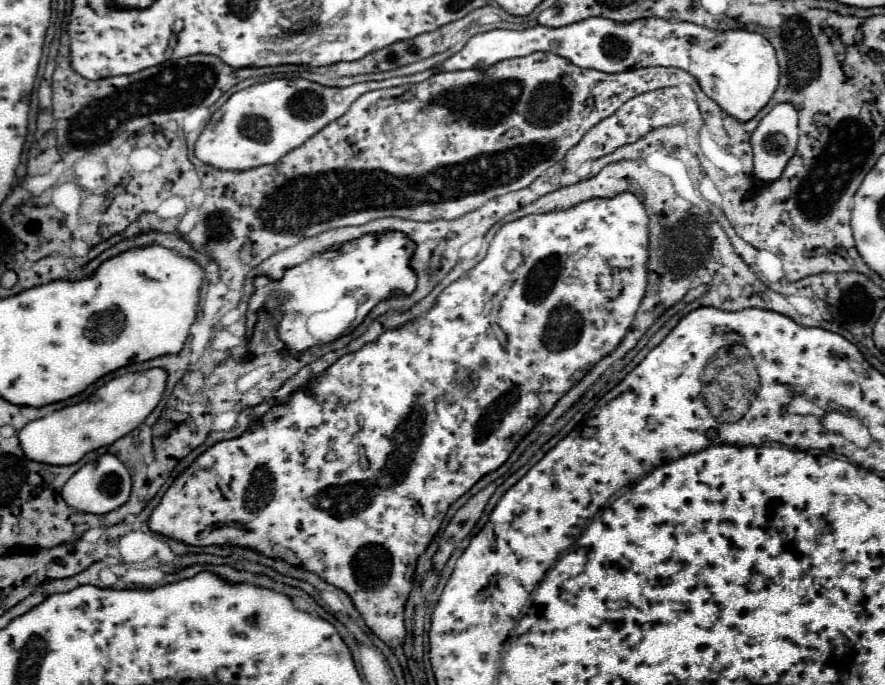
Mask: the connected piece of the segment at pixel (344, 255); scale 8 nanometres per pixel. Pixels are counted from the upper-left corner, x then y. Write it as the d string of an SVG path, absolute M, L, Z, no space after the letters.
M402 232L368 234L344 244L338 252L312 256L306 264L286 270L284 278L278 282L264 276L256 278L256 292L250 298L248 308L248 334L256 324L256 312L268 306L266 302L272 294L282 294L280 300L268 308L282 314L278 322L278 336L286 342L286 350L294 356L310 346L326 344L348 334L380 300L392 292L414 292L416 274L408 266L412 250L414 244Z

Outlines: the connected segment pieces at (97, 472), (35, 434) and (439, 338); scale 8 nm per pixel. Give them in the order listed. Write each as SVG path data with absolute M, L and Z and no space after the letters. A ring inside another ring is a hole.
M104 454L94 462L84 464L62 488L62 498L68 506L90 512L90 514L106 514L120 508L130 496L130 474L122 462L116 462L116 456Z
M162 368L124 374L100 386L88 400L38 418L18 432L22 450L30 460L44 464L76 464L86 452L110 446L118 438L136 430L160 402L168 374Z
M622 192L622 194L612 196L612 198L594 198L594 200L586 200L586 202L582 202L582 204L576 204L574 208L568 208L568 210L558 210L558 212L548 212L548 214L530 214L530 216L522 216L522 218L518 218L518 220L514 220L514 222L504 224L504 226L496 232L494 240L490 242L490 248L488 248L488 254L484 256L484 260L478 262L472 270L468 270L466 276L462 276L462 278L454 280L452 284L448 284L448 286L440 292L440 296L436 298L434 306L432 306L428 312L424 312L422 316L418 316L418 318L414 318L414 320L410 320L410 322L404 322L402 326L398 326L398 328L394 328L394 330L382 332L378 340L374 340L374 342L370 342L370 344L364 344L360 350L338 358L338 360L334 362L334 366L330 366L330 370L334 370L334 374L338 374L338 378L342 378L344 382L349 382L349 386L358 386L358 388L360 388L360 392L362 392L360 400L350 402L346 407L342 407L336 406L335 403L338 399L336 396L331 396L324 404L317 404L314 401L314 412L312 412L312 410L302 410L302 404L294 404L294 402L290 402L292 406L286 406L286 404L284 404L284 406L280 406L280 404L278 404L278 406L272 406L272 408L260 418L260 422L258 422L256 426L252 426L250 430L242 432L238 438L230 438L230 440L216 442L212 448L208 448L206 452L202 452L202 454L172 482L172 486L170 486L170 488L166 490L166 494L162 496L160 504L158 504L158 506L154 508L154 512L150 514L150 520L148 520L150 530L152 530L152 532L158 532L158 534L162 534L162 536L168 536L168 538L182 540L182 542L186 542L186 544L194 544L194 546L208 546L208 544L226 546L228 540L234 540L236 546L254 548L254 550L258 550L258 552L262 552L262 554L266 554L266 556L282 558L282 560L290 562L292 566L302 566L304 570L316 572L316 574L318 574L320 578L324 578L328 584L332 584L332 586L336 586L336 588L342 588L342 590L352 598L356 610L362 614L362 618L366 620L368 628L372 628L372 632L374 632L382 642L386 642L392 650L400 648L400 646L404 644L404 638L406 638L406 628L404 628L404 604L406 604L408 594L410 594L410 590L412 590L412 578L414 578L416 560L418 560L418 556L428 548L428 544L432 542L432 538L434 538L436 532L440 530L440 524L442 524L442 520L444 520L444 516L446 516L450 504L456 502L464 492L468 492L484 474L494 472L496 468L500 468L500 466L508 460L508 456L512 454L512 450L516 448L516 444L518 444L518 442L520 442L520 440L522 440L522 438L554 408L554 404L556 404L576 382L580 382L596 362L600 362L606 354L610 354L610 352L622 342L622 338L626 336L626 332L628 332L628 328L630 328L630 324L632 324L632 320L634 320L634 316L636 316L636 310L638 310L638 306L640 306L640 302L642 302L642 298L644 298L646 282L648 282L648 236L650 236L648 222L650 222L648 212L646 212L644 204L638 200L638 196L634 196L632 192ZM510 250L520 250L522 256L524 256L522 266L520 266L516 272L512 272L512 274L504 268L504 262L506 262ZM304 412L306 412L306 416L312 416L310 422L304 420Z

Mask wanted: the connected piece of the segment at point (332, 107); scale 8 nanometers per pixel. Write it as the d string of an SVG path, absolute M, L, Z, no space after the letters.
M434 70L418 72L412 76L396 76L382 82L362 82L348 88L328 88L306 78L278 78L254 84L234 92L210 118L208 126L196 142L194 154L220 170L250 170L264 164L276 164L290 150L302 146L308 138L320 132L326 124L340 118L350 104L364 92L390 88L400 84L424 82Z

